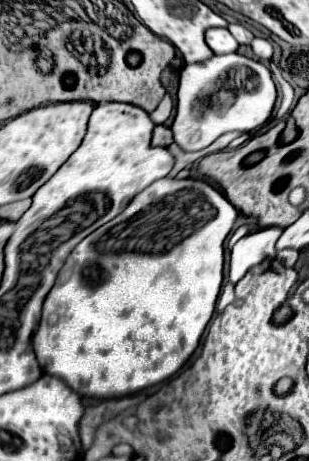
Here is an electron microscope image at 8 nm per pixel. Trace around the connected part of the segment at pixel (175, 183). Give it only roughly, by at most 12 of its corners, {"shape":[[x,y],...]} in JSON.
{"shape":[[161,178],[81,240],[41,370],[89,398],[171,378],[237,210]]}

